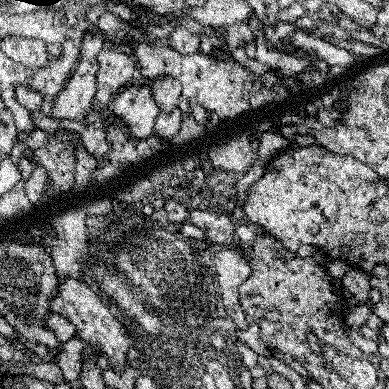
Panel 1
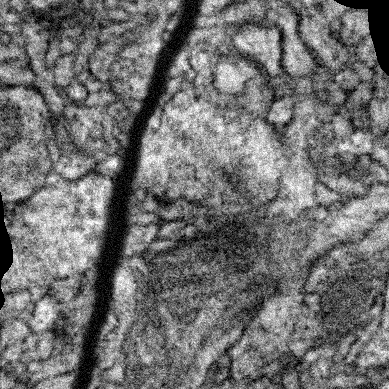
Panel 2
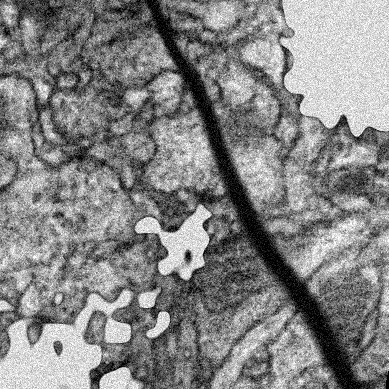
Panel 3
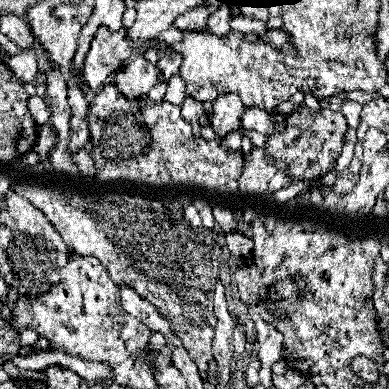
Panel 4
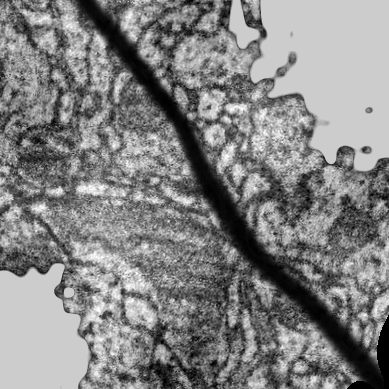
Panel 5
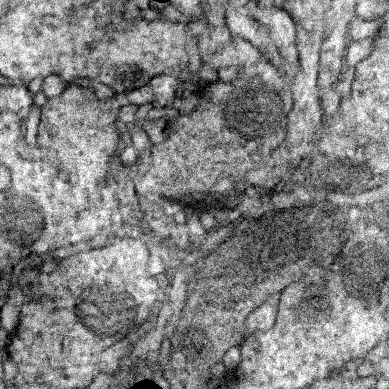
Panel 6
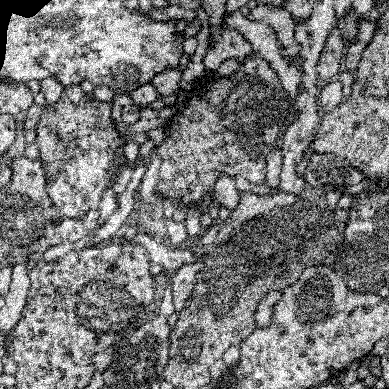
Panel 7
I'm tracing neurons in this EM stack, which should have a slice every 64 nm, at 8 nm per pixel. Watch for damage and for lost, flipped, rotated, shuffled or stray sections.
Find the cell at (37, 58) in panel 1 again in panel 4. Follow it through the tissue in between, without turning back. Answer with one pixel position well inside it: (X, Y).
(15, 28)

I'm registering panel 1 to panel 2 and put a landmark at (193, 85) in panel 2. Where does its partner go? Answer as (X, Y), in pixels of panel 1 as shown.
(181, 114)

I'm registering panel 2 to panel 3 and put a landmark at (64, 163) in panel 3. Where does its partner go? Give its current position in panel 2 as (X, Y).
(82, 177)

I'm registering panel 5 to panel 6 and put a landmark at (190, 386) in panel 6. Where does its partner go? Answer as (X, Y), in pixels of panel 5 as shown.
(207, 380)

